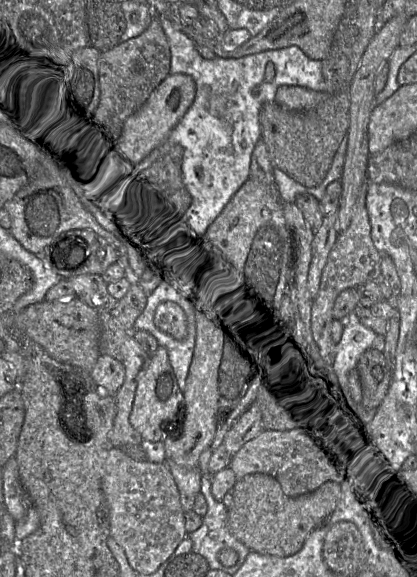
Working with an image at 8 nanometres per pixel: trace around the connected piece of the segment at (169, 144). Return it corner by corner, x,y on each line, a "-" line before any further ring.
159,18
159,19
161,21
162,28
163,28
163,31
165,33
165,36
167,38
168,45
169,45
169,48
170,48
171,58
170,58
169,75
176,75
176,74
188,75
188,76
192,77
193,80
194,80
194,82
195,82
196,93
195,93
195,97
194,97
194,101
193,101
192,105
187,110
187,112
184,114
184,116
181,118
181,120
176,124
176,126
171,130
171,132
169,133
169,135
167,136
167,138
157,148
155,148
141,162
140,165
138,165
134,169
130,169
130,170
128,170
128,169
122,169
122,168
119,168
119,167
116,167
115,165
113,165
111,163
111,161
107,161
107,162
104,162
104,163
98,165
97,167
95,167
92,170
85,170
85,169
82,169
81,167
79,167
76,164
76,161
75,161
75,152
74,152
74,159
71,159
70,164
72,166
73,182
76,184
76,187
82,193
82,195
84,196
84,198
86,199
86,201
88,202
88,204
91,206
91,208
94,210
94,212
98,215
98,217
104,223
106,223
107,225
109,225
113,229
117,230
124,237
131,237
131,238
133,238
134,240
137,240
137,241
150,241
151,243
154,243
154,244
159,245
159,246
186,247
186,246
189,246
189,245
197,242
202,237
202,235
205,233
205,231
207,230
207,228
214,222
214,220
219,216
219,214
224,210
224,208
226,207
226,205
230,202
230,200
233,198
233,196
240,189
240,187
249,178
249,176
250,176
249,174
250,174
250,164
251,164
252,153
254,151
254,148
255,148
257,142
260,140
259,112
260,112
261,107
264,104
267,104
267,103
274,103
274,98
275,98
276,91
277,91
277,89
280,86
283,86
283,85
294,85
294,86
301,86
301,87
305,87
305,88
312,89
312,90
316,90
316,91
326,91
326,83
325,83
325,80
324,80
324,77
323,77
323,74
322,74
322,61
321,60
310,59
297,46
289,46
289,47
285,47
285,48
281,48
281,49
276,49
276,50
267,50
267,51
264,51
264,52
260,52
260,53
248,55
248,56
241,57
241,58
219,58
219,57
215,57
213,59
208,59
207,60
207,59
203,59
199,55
199,53
196,50
196,46
197,45
194,43
194,41
188,35
186,35
185,33
177,30
168,19
166,19
166,18

